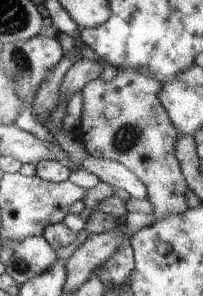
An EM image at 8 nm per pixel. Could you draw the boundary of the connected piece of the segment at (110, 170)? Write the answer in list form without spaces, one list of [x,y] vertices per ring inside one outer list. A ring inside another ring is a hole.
[[[87,156],[79,163],[79,170],[89,171],[97,175],[101,182],[125,190],[133,199],[149,199],[146,187],[120,163]]]

